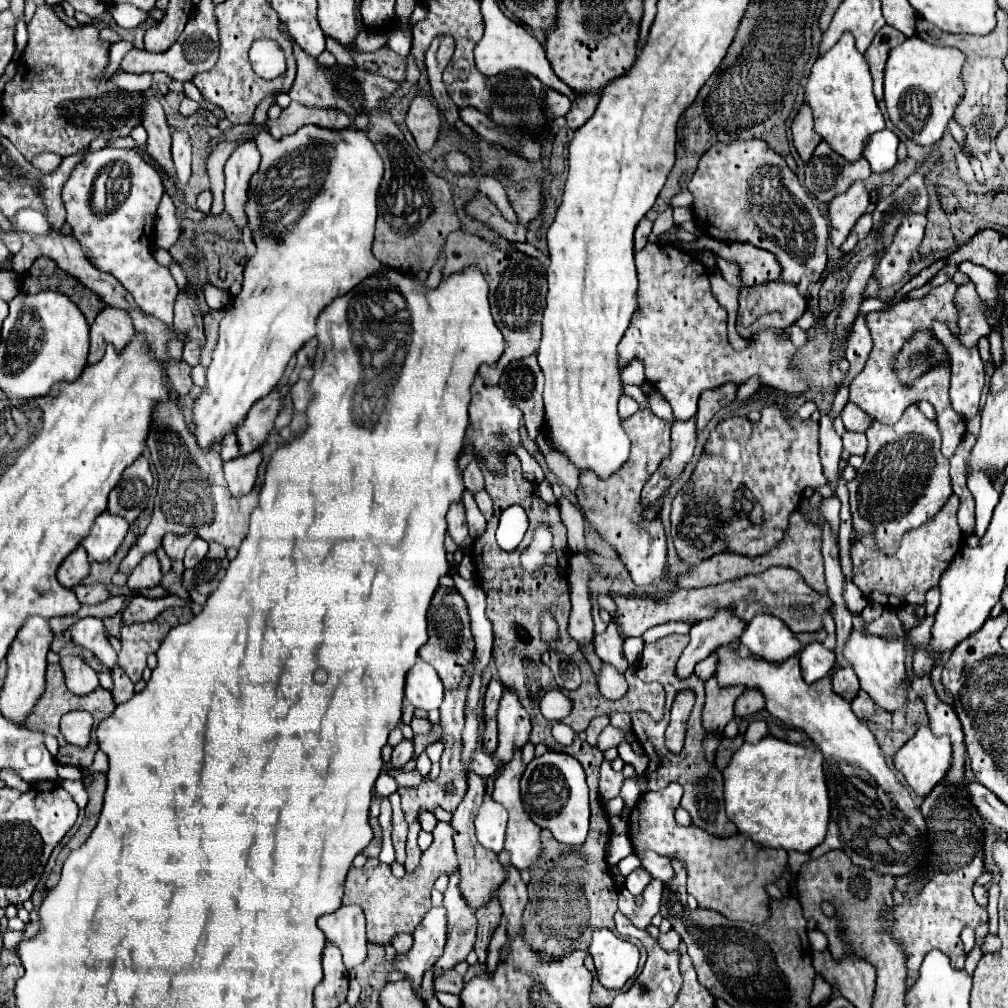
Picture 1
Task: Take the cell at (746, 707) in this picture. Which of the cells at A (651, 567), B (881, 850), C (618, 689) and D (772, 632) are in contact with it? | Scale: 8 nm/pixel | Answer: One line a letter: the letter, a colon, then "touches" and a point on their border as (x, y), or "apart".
A: apart
B: touches (761, 692)
C: apart
D: apart

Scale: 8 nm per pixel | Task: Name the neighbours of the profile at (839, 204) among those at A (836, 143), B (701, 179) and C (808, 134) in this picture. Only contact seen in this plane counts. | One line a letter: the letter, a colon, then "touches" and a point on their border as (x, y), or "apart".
A: apart
B: touches (829, 227)
C: apart

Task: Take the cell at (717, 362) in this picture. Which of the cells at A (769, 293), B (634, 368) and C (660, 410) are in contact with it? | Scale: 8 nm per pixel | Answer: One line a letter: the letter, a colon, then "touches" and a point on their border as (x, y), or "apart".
A: touches (767, 327)
B: touches (642, 363)
C: touches (668, 403)

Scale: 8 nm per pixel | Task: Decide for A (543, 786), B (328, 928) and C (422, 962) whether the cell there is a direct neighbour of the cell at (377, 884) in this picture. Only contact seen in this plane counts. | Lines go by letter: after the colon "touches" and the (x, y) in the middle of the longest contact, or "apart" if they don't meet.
A: apart
B: touches (364, 917)
C: touches (421, 919)

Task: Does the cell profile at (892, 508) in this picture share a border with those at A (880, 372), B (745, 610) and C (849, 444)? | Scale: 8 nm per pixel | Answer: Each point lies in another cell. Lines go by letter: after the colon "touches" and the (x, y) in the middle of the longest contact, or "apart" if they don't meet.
A: touches (897, 421)
B: apart
C: touches (867, 443)

